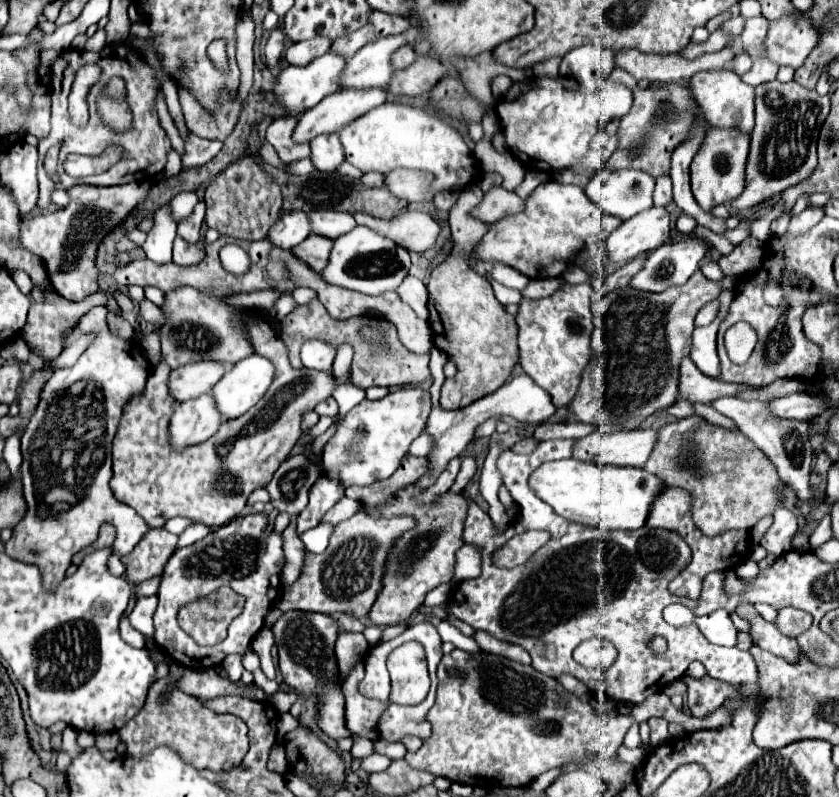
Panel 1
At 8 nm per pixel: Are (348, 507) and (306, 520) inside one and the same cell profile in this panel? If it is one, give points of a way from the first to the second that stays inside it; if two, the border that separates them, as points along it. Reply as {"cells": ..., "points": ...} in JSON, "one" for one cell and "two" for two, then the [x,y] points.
{"cells":"two","points":[[321,523],[321,519],[325,517],[326,512],[328,512],[328,510],[331,510],[343,497],[345,497]]}

